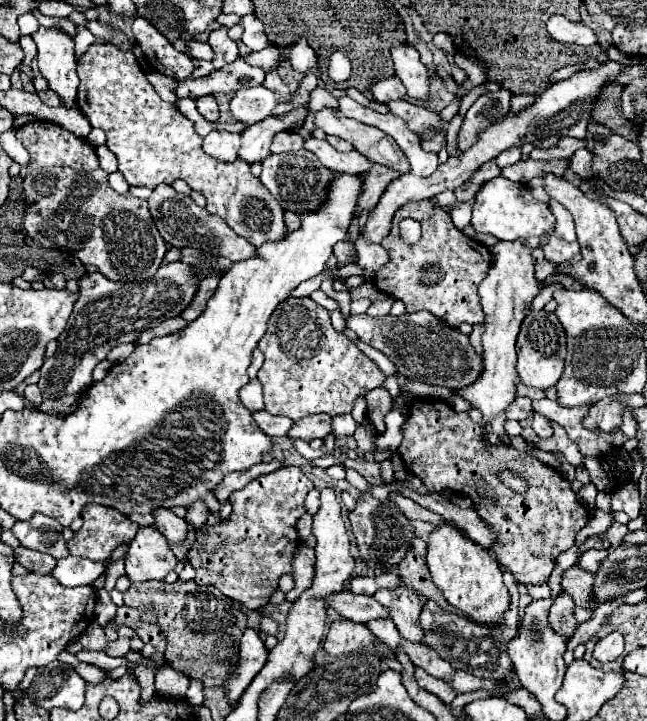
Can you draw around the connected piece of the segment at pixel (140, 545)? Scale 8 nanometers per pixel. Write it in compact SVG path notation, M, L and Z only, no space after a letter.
M140 527L126 551L126 575L130 581L164 579L174 567L176 557L154 527Z

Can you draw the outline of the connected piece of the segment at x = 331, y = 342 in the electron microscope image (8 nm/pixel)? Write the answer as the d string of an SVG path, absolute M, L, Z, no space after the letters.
M290 297L284 303L280 303L280 307L276 307L276 311L272 313L268 331L260 339L258 349L264 353L264 365L258 371L258 379L264 385L264 409L270 415L284 415L292 421L314 413L352 413L354 401L358 397L364 397L368 391L376 387L382 387L382 383L386 381L386 375L378 369L378 365L370 361L346 335L338 333L330 323L328 311L314 303L310 297Z

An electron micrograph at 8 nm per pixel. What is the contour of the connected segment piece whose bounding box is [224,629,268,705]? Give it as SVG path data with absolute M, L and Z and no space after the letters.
M246 629L246 633L240 639L240 655L230 671L224 689L226 689L226 699L228 705L236 705L246 691L246 687L252 683L254 675L264 667L268 657L268 649L264 647L262 637L254 629Z

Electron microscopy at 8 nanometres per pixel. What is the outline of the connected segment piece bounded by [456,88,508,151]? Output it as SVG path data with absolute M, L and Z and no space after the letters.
M501 88L496 93L488 93L476 99L476 103L466 111L464 123L458 131L458 143L456 147L460 151L466 151L472 141L476 141L476 135L482 131L482 127L488 127L492 119L500 119L500 115L508 113L508 89Z

